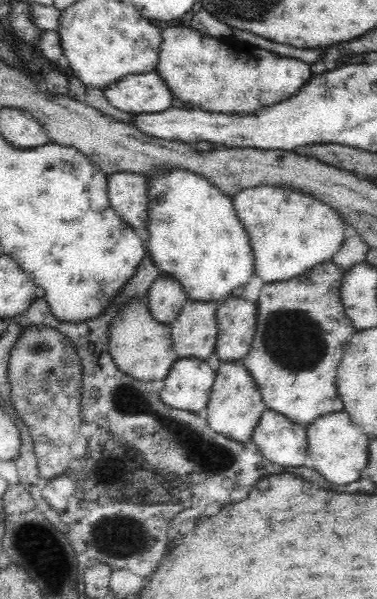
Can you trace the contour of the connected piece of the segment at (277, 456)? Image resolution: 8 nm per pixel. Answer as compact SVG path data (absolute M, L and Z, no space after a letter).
M266 408L258 425L254 428L252 441L258 446L260 455L282 467L302 467L306 459L307 428L292 423L288 418Z

